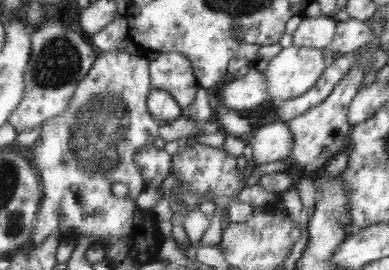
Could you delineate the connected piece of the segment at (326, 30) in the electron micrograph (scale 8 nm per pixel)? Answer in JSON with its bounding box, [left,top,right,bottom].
[292,16,337,50]

